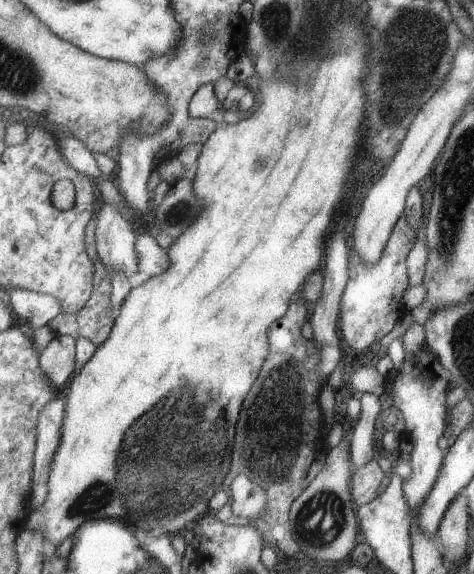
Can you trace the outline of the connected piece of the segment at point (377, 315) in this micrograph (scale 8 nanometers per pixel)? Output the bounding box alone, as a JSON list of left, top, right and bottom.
[340,214,415,350]

